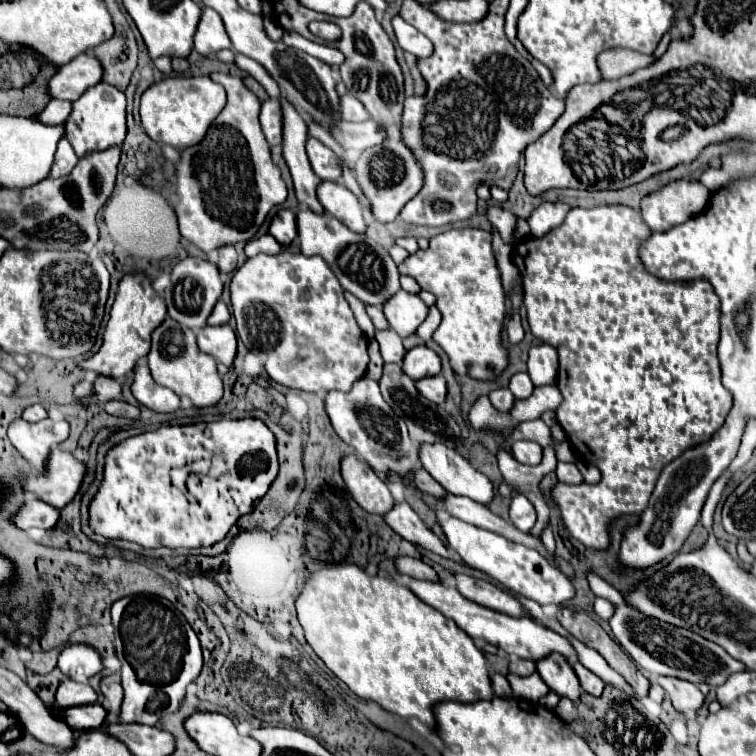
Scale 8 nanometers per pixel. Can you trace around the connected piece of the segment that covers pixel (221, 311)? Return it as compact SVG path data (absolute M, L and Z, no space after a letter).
M220 298L220 300L216 302L216 306L214 306L214 310L212 310L210 318L208 318L208 324L212 324L212 326L218 326L218 324L224 324L224 322L228 322L228 320L230 320L228 306L226 306L226 304L224 304L224 300Z

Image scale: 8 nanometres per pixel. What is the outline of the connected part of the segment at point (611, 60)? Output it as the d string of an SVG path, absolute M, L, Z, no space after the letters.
M610 48L598 56L598 68L604 78L620 78L634 70L644 68L655 61L651 55L641 54L624 48Z

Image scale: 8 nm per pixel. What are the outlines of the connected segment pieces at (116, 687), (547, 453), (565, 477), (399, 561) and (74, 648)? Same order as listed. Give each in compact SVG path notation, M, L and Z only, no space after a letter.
M112 674L112 676L102 678L100 690L102 690L102 694L106 696L106 700L108 700L110 706L112 706L112 712L108 714L108 720L112 720L112 718L116 718L116 714L118 714L118 710L120 710L120 702L122 702L120 674Z
M554 444L546 446L544 448L544 456L542 456L542 462L540 466L524 466L520 462L516 462L512 458L510 452L500 448L497 452L498 466L500 466L500 472L504 476L504 480L520 494L524 494L536 508L536 514L538 514L538 520L534 524L534 528L528 532L530 536L534 538L542 538L542 532L544 528L548 526L550 522L550 512L548 512L548 506L542 498L542 492L538 488L540 480L552 472L558 464L556 460L556 450L554 450Z
M560 462L556 468L556 476L562 484L582 484L584 476L574 462Z
M400 556L400 558L394 558L394 564L400 574L420 578L420 580L438 580L438 574L422 560L416 560L410 556Z
M70 644L66 646L58 656L58 670L66 674L72 680L78 680L82 674L84 678L90 678L102 670L102 662L98 652L92 646L84 644Z

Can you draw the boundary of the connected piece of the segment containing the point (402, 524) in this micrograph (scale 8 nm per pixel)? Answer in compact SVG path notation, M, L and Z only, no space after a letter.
M406 502L394 504L394 508L388 514L384 514L384 522L396 534L400 534L404 540L408 540L412 544L420 544L430 552L436 552L440 556L450 558L450 552L444 546L444 542L422 524L422 520L416 516L416 512Z

